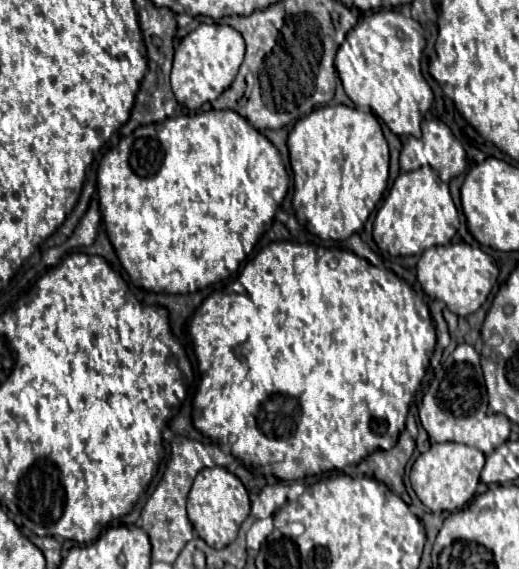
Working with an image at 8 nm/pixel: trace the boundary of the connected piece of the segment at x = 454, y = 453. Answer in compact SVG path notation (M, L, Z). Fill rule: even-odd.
M433 444L425 454L421 454L411 468L411 486L417 498L433 512L459 512L465 508L477 490L479 474L483 470L487 455L467 444Z

